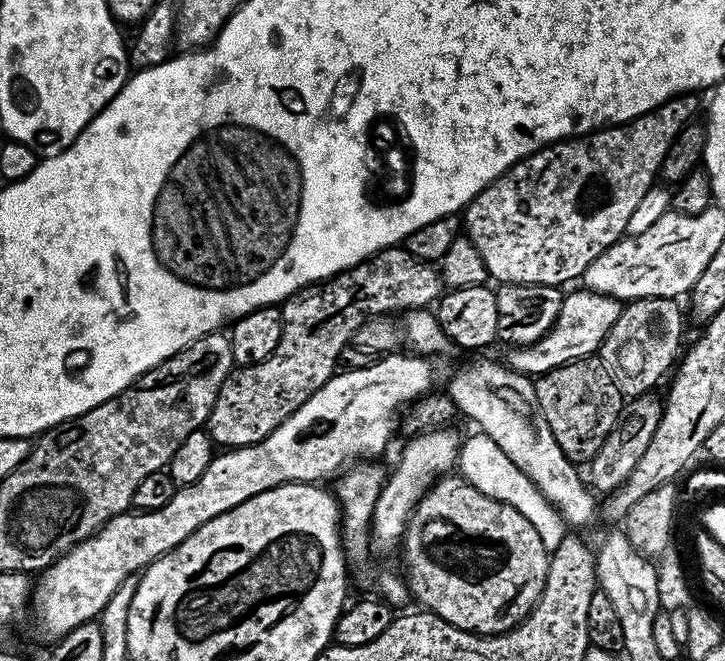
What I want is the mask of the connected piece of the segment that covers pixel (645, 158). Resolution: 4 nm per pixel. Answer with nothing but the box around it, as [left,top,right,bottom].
[586,94,696,256]

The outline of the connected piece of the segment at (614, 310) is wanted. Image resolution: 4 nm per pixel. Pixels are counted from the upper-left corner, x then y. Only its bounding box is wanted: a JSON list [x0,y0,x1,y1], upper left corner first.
[507,288,620,376]

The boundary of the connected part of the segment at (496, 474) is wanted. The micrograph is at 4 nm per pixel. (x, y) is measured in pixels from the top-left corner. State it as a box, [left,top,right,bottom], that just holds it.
[457,432,566,550]

